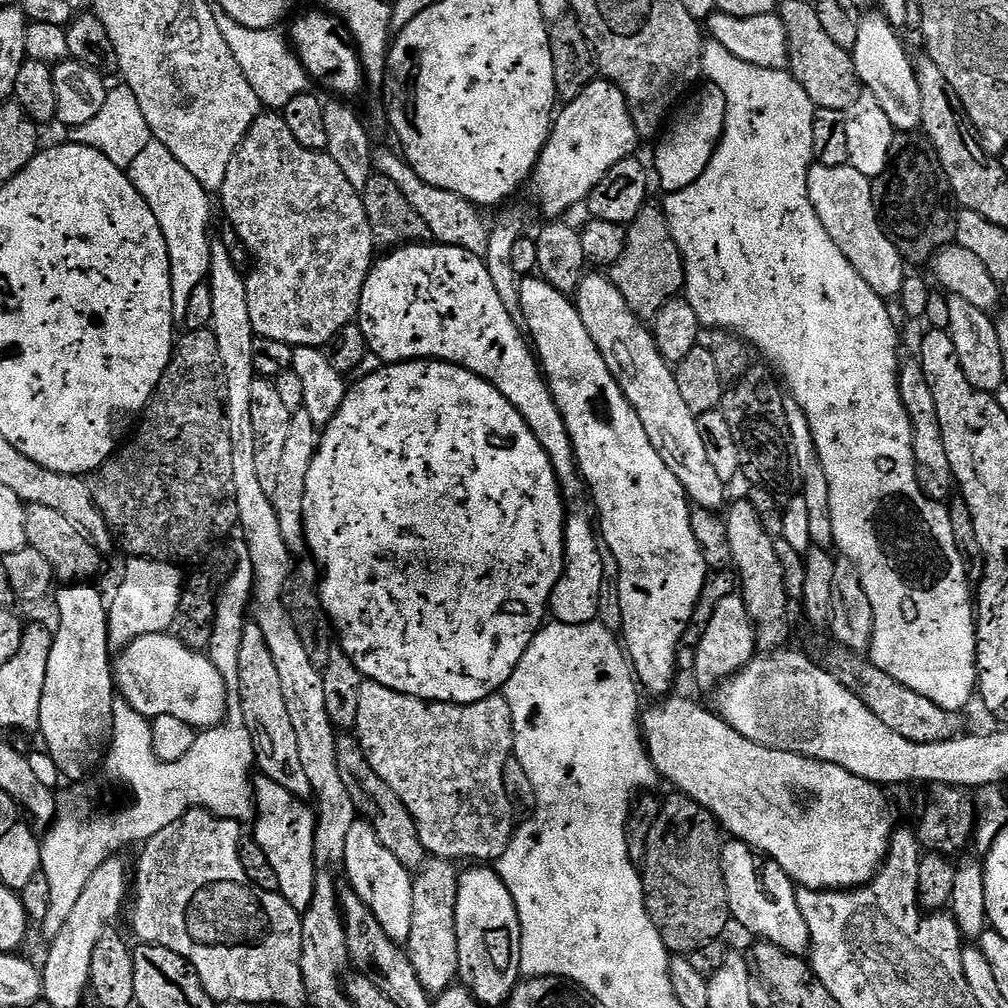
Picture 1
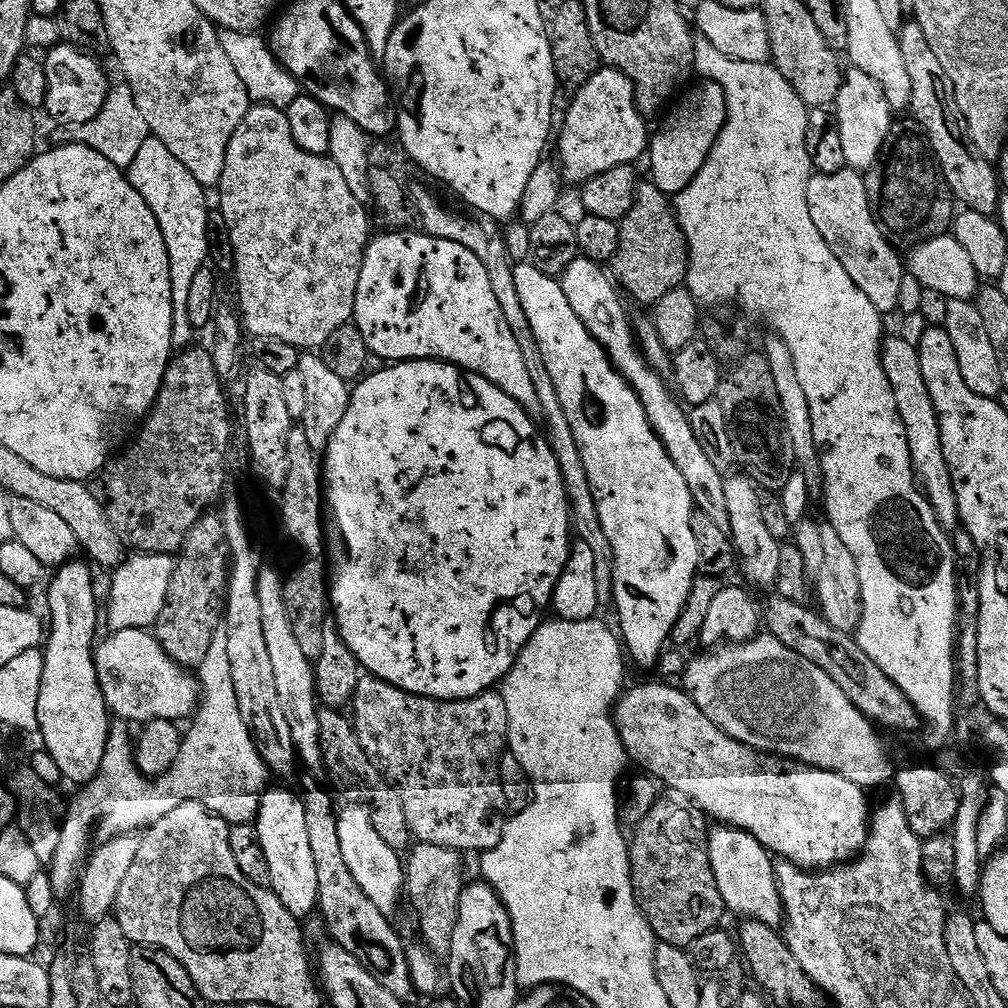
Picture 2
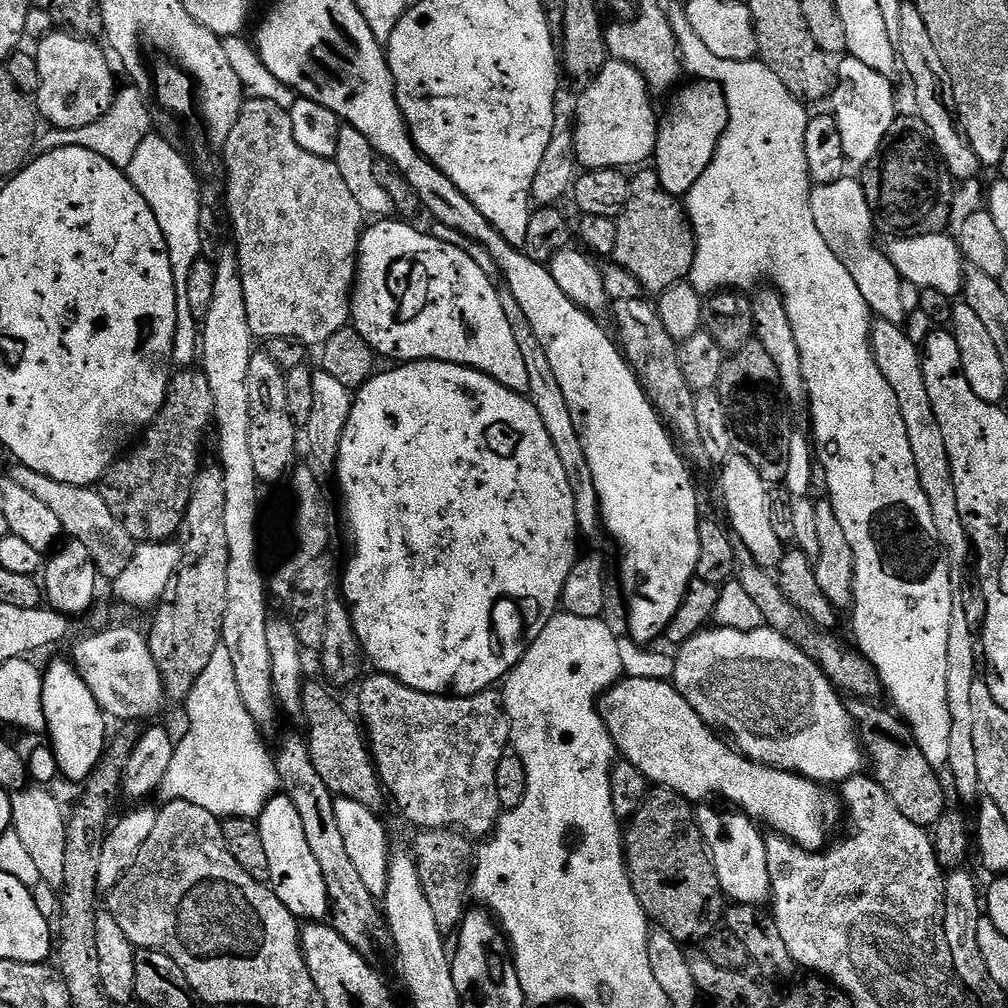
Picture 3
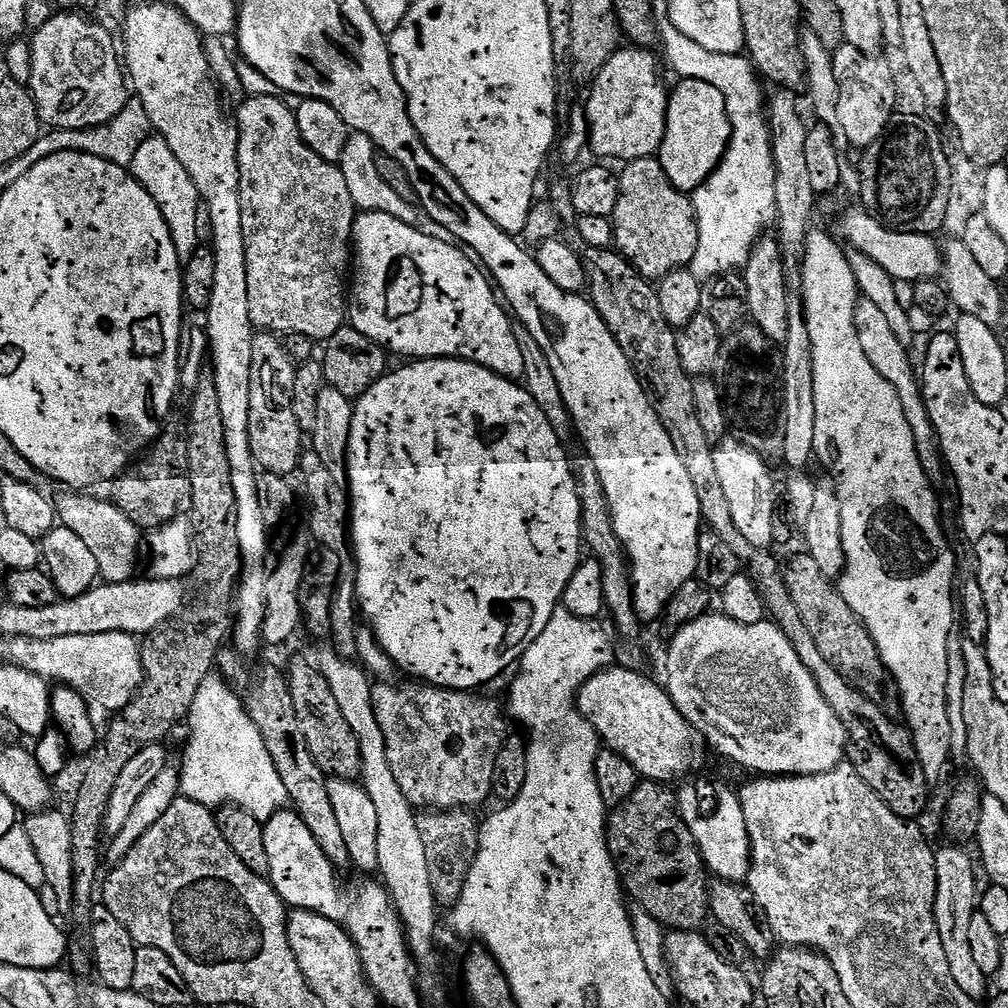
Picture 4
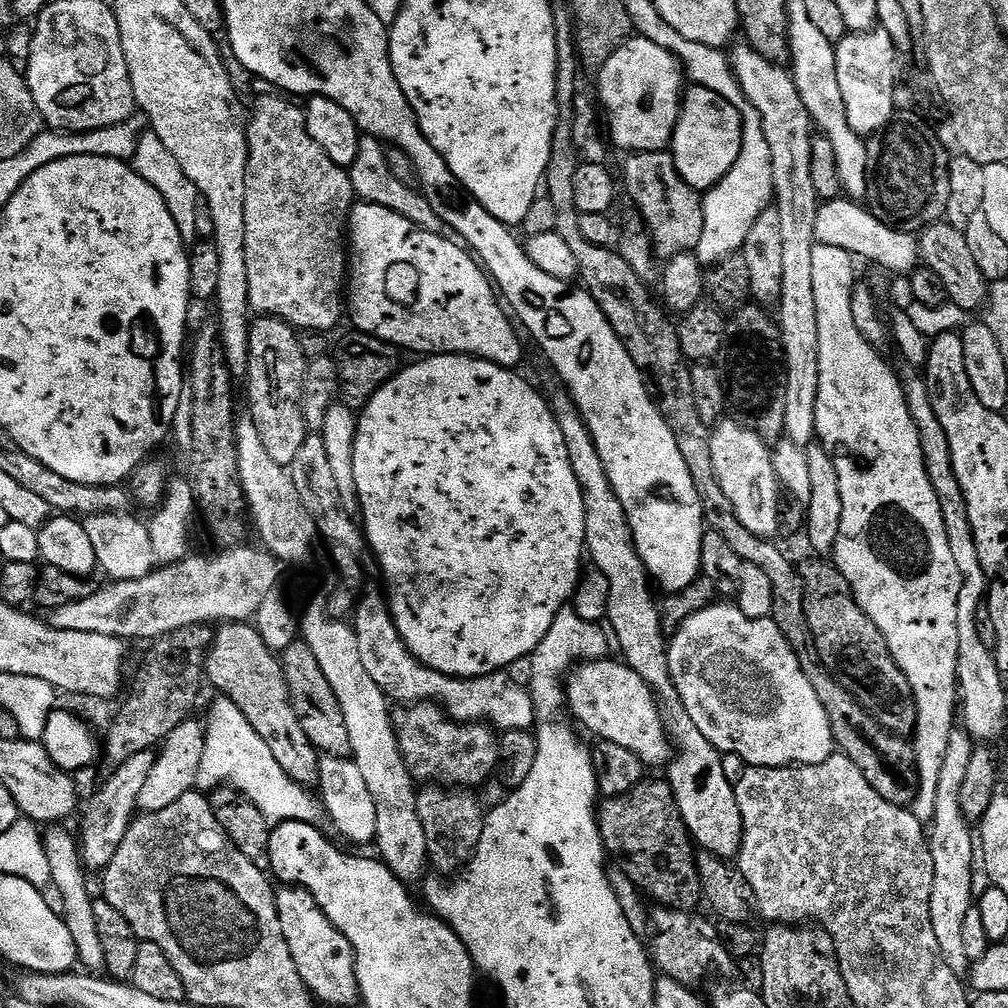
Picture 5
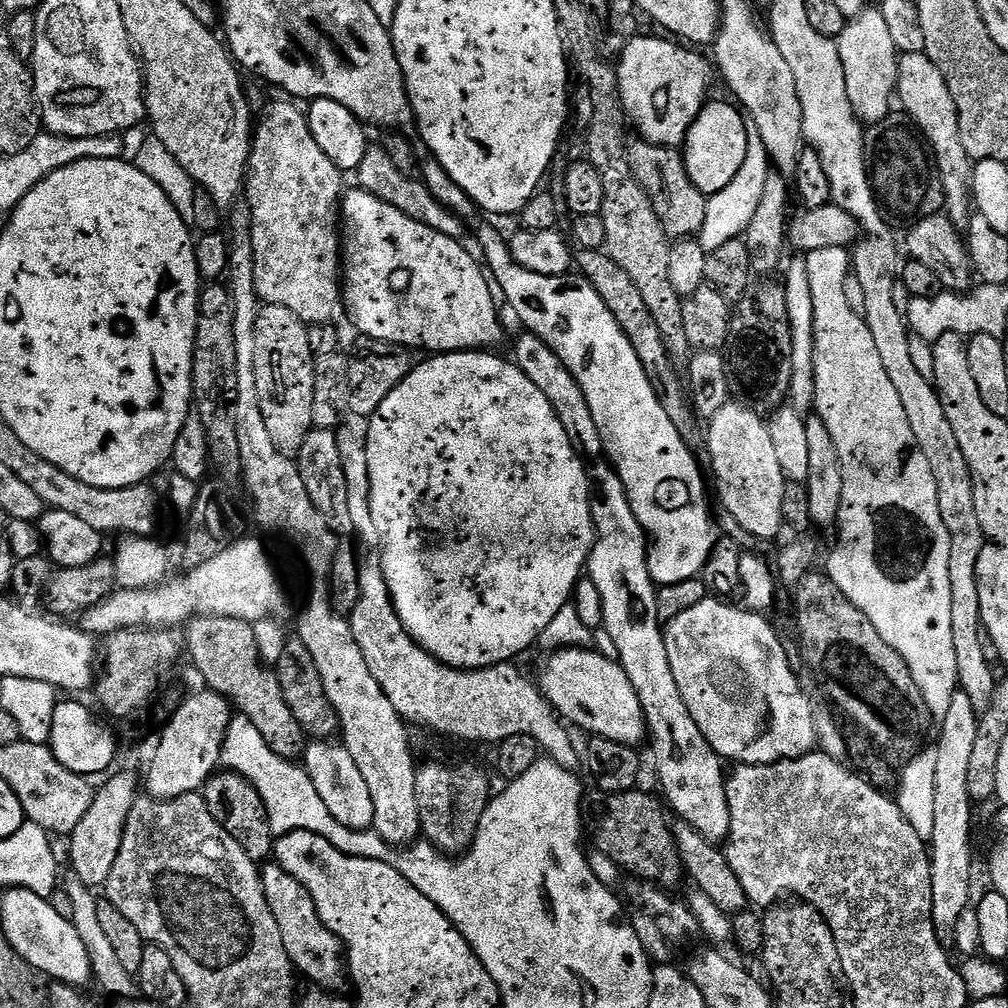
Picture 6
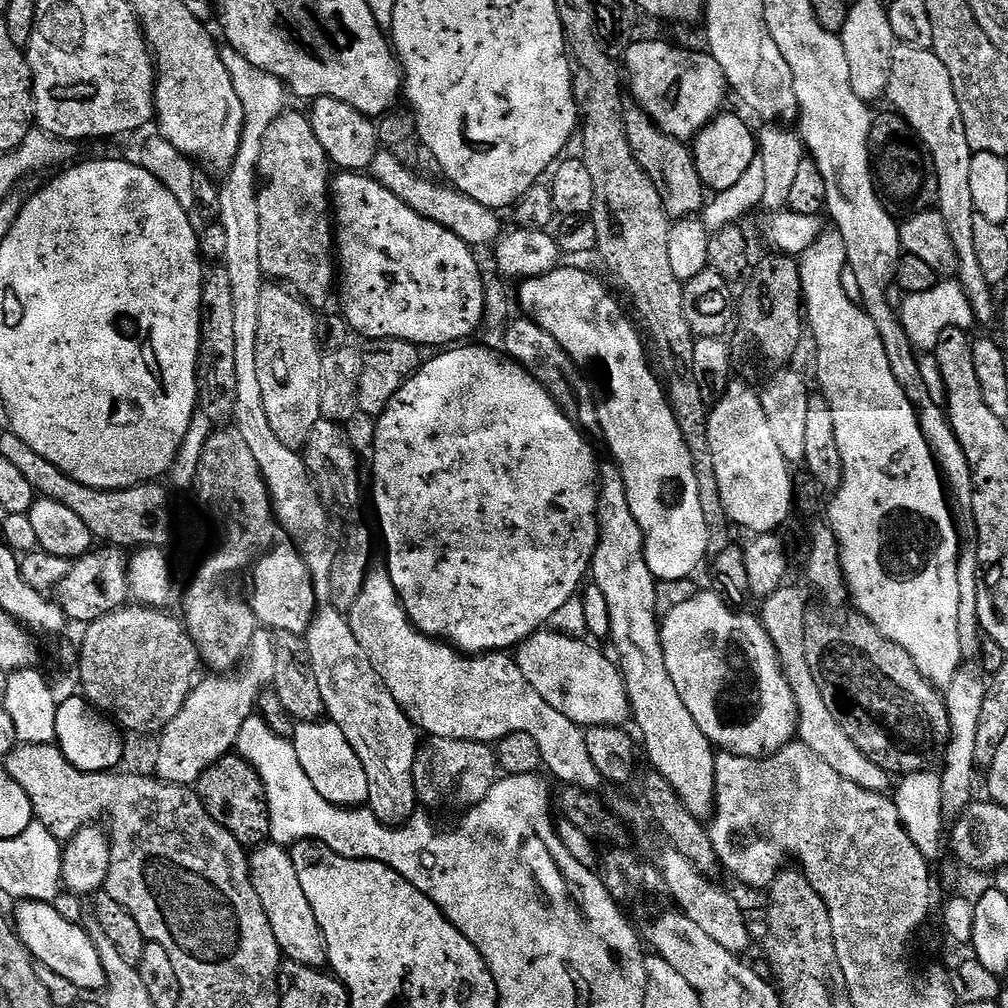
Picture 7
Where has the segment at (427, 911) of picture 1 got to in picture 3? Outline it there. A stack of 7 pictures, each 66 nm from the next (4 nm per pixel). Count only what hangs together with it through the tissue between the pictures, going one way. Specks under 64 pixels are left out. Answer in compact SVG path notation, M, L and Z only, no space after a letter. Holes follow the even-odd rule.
M429 828L415 833L416 848L414 855L418 866L418 878L422 882L422 890L426 894L426 902L430 902L430 910L434 913L434 922L437 923L444 934L455 933L464 919L468 896L470 900L470 885L474 871L474 844L463 832L457 832L450 828Z

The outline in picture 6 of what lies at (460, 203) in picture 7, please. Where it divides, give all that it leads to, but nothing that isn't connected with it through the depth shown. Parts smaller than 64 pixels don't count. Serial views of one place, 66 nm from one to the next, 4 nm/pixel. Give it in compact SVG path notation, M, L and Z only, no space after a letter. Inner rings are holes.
M369 143L362 162L356 167L354 179L359 187L374 194L374 198L382 198L382 202L390 202L390 206L394 206L394 210L402 210L402 214L414 218L414 222L422 222L422 226L430 226L430 230L438 230L438 234L446 234L455 240L463 237L465 221L452 213L446 206L439 204L434 198L434 194L430 194L423 179L402 174L402 170L398 170L398 166L394 166L394 162L390 162L390 154L386 154L383 143Z

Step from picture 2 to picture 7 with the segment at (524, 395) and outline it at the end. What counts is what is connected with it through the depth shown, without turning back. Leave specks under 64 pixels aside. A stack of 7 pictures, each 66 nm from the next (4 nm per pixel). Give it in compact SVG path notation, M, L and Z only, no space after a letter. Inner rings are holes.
M341 171L340 177L333 179L330 184L330 208L334 213L334 252L338 257L338 300L342 314L348 320L348 326L357 337L368 336L369 341L373 340L405 340L417 346L424 344L440 344L436 346L456 346L467 336L472 336L476 331L481 331L484 323L484 283L480 277L482 264L476 261L473 249L458 234L446 230L438 222L432 222L430 218L422 218L402 198L394 198L386 186L382 186L371 175L358 172Z

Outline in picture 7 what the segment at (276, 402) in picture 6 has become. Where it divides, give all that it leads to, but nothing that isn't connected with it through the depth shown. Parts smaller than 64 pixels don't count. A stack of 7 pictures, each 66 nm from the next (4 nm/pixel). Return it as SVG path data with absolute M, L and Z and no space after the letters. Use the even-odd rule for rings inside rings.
M272 282L262 290L262 302L258 302L258 382L262 385L262 406L266 406L266 418L270 418L270 427L278 442L297 450L305 447L315 424L322 419L320 387L324 353L320 351L318 342L317 319L312 305L291 288Z

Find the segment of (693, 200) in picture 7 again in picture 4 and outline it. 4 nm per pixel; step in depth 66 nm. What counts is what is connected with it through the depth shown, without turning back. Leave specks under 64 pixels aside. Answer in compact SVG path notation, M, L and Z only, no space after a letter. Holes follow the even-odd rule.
M647 156L641 160L630 160L619 169L620 193L618 206L614 206L612 228L616 231L615 251L632 263L643 280L659 282L665 280L672 272L680 268L688 268L694 254L698 254L698 218L692 205L689 193L678 190L670 178L666 178L666 170L662 170L659 159Z

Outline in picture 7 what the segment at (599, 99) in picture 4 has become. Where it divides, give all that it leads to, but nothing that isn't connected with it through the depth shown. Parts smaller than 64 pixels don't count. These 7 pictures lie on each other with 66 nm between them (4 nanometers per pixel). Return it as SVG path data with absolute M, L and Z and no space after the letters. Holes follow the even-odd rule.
M640 40L627 45L623 63L632 75L630 94L648 117L670 138L695 141L697 134L721 115L724 95L730 89L722 74L722 66L707 51L687 52L664 40ZM628 63L628 68L627 64ZM721 107L721 108L720 108Z

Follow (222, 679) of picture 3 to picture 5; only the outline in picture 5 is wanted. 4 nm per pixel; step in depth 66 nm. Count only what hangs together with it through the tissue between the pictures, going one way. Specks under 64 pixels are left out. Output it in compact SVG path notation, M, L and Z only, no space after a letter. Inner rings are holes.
M217 695L215 699L208 708L204 749L200 755L200 765L196 767L196 788L211 790L226 787L243 792L250 802L254 802L254 806L258 806L258 810L262 810L262 818L266 818L272 826L291 820L319 825L322 808L313 793L294 782L286 770L274 762L270 746L258 738L254 726L246 722L246 714L242 714L230 698Z

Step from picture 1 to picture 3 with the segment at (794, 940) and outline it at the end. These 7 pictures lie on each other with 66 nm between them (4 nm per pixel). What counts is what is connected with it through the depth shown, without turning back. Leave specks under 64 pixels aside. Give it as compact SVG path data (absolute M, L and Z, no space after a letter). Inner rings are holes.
M704 808L696 812L696 824L711 855L721 893L732 904L763 905L769 899L772 885L766 862L765 833L760 833L756 829L759 827L743 812L727 811L715 812L712 808Z

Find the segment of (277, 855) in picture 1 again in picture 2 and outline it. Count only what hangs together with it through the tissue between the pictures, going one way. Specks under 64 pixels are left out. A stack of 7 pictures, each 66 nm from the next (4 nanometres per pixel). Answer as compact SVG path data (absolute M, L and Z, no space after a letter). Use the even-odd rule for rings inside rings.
M273 787L265 791L260 797L260 811L255 818L256 833L260 839L262 850L266 854L266 862L270 866L272 879L272 893L279 898L282 906L290 910L290 914L297 918L305 918L317 911L318 908L318 866L314 866L314 850L310 846L310 829L306 826L306 810L303 799L292 792L283 792L282 789Z

